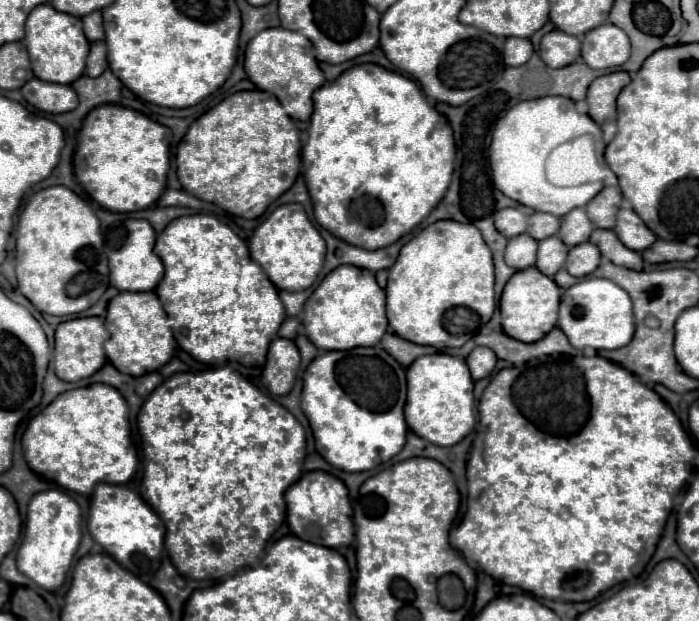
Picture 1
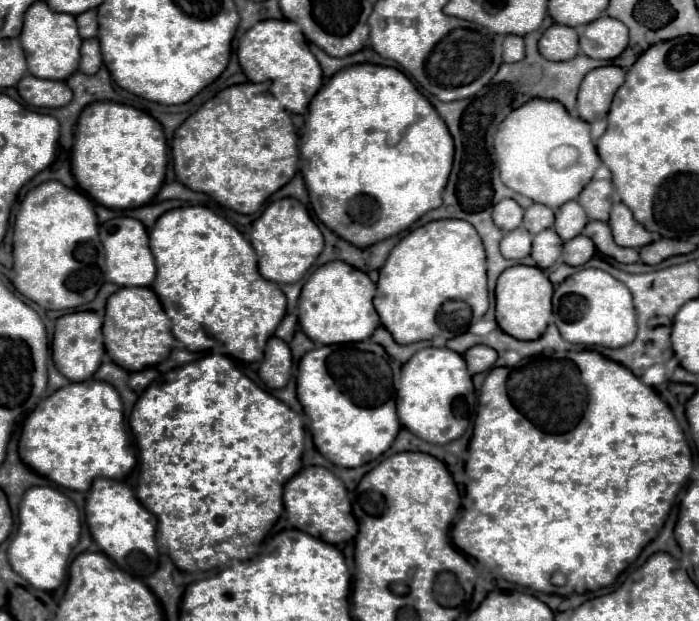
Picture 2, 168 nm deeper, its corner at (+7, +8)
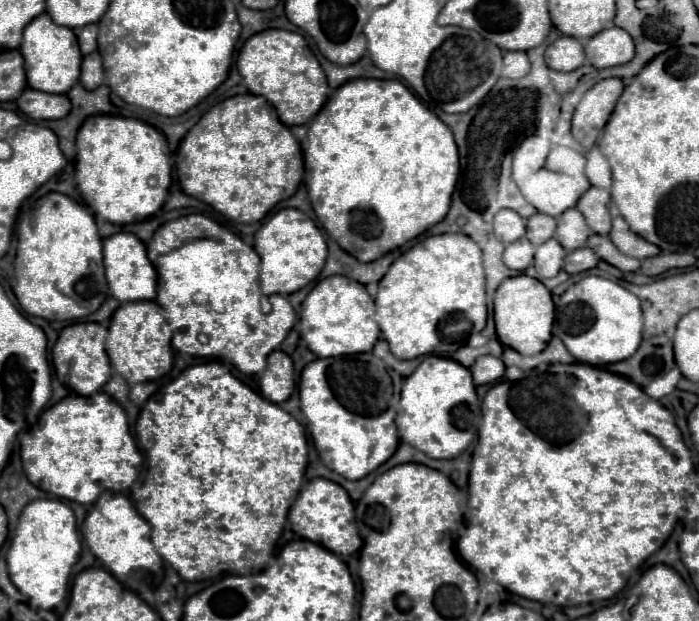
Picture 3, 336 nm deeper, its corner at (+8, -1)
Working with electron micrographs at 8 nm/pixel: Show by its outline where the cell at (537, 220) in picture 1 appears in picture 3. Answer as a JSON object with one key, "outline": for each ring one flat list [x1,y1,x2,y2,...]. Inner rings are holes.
{"outline":[[533,214,531,218,527,218,527,238,529,242,533,242,535,246,539,246,541,242,553,238,555,234,555,218,547,216,547,214]]}

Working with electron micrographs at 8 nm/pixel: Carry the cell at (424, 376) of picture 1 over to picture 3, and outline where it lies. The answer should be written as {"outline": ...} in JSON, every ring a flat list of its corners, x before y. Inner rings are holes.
{"outline":[[427,356,411,376,405,378,395,418,399,438,429,458,449,460,459,456,475,438,481,408,469,368,443,356]]}

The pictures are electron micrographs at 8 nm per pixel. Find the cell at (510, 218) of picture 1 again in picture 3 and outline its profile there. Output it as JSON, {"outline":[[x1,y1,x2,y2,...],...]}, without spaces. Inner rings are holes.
{"outline":[[499,210,493,222,493,232,503,244,511,244,525,236,525,220,513,210]]}

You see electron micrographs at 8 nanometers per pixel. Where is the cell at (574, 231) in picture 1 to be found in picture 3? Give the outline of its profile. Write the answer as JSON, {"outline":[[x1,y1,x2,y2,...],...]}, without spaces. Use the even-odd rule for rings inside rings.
{"outline":[[569,208,569,210,565,210,565,214,557,216,555,238,557,238,557,242,561,242,561,246,565,246,567,252,585,246,589,234,591,234,591,230,589,230,583,214,577,208]]}

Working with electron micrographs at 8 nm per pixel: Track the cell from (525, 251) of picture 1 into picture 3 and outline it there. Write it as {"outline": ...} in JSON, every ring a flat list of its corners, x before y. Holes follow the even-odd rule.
{"outline":[[519,238,517,242,507,244,503,252,503,262,511,270,523,272,533,262,533,254,535,254,535,246,527,238]]}

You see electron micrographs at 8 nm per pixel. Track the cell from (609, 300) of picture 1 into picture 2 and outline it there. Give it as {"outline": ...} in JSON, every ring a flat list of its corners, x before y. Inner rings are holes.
{"outline":[[582,269,554,289,552,319,560,335,576,345,624,347,636,337,636,309,630,289,602,269]]}

